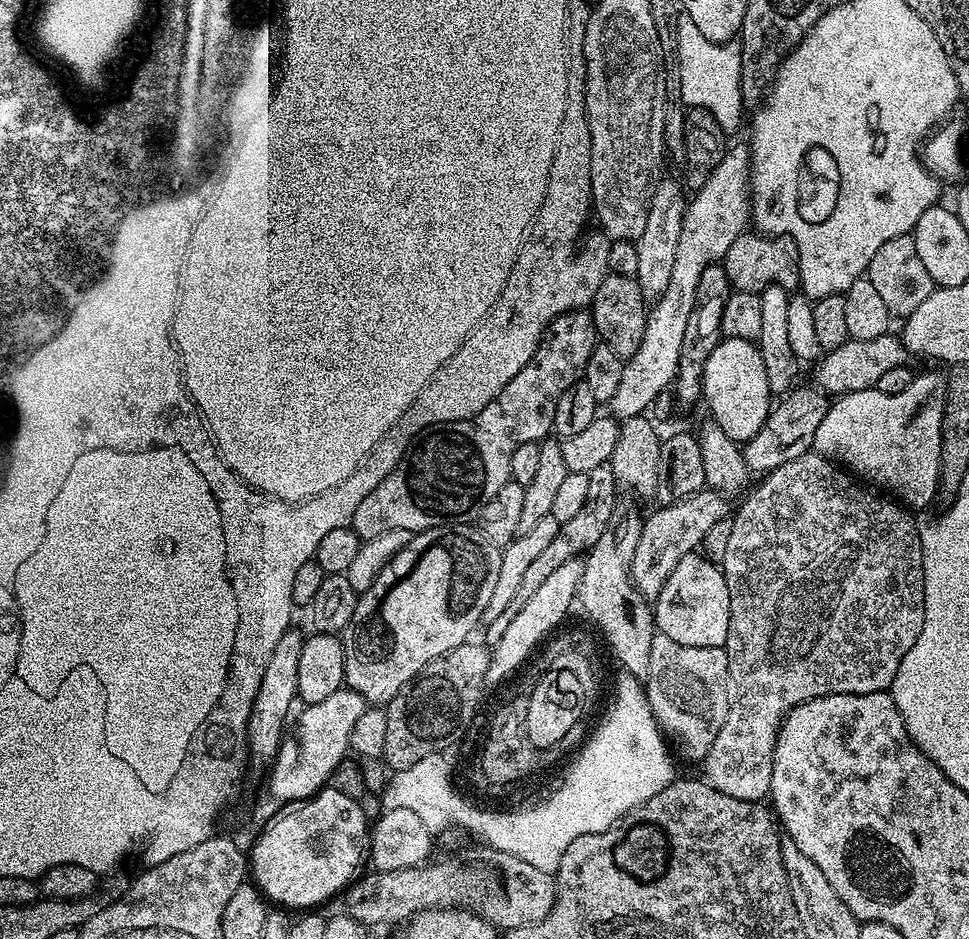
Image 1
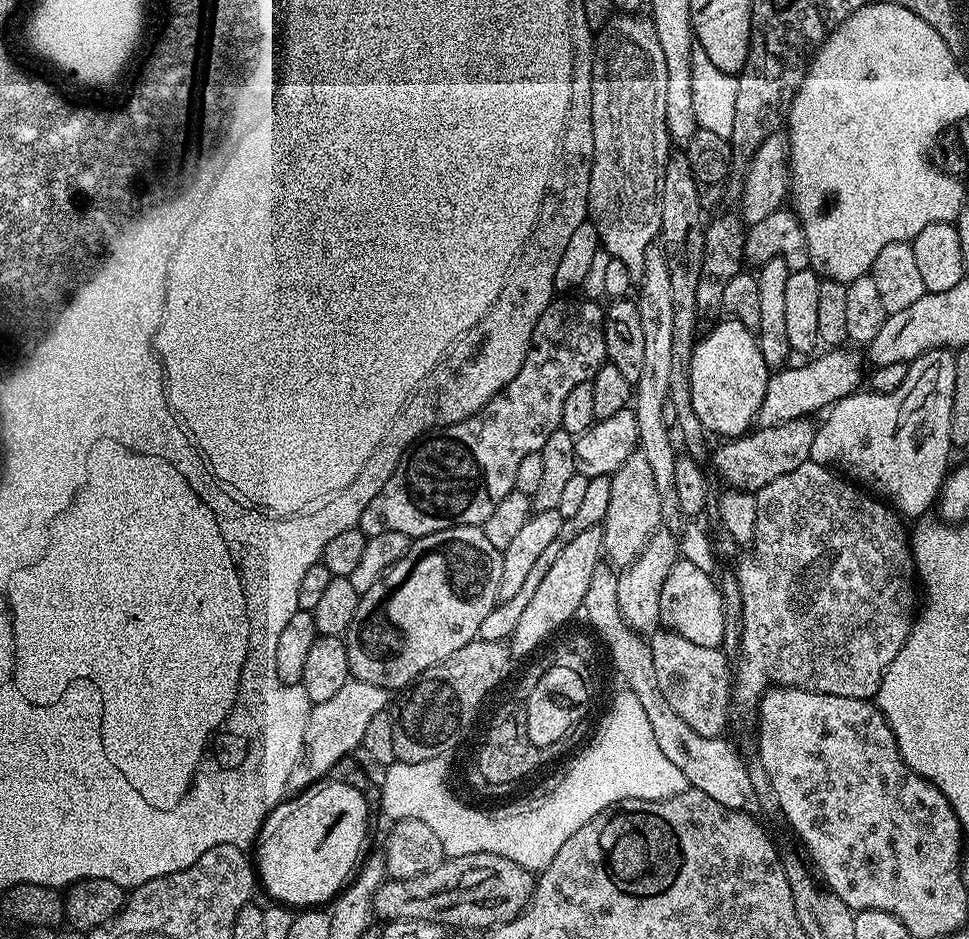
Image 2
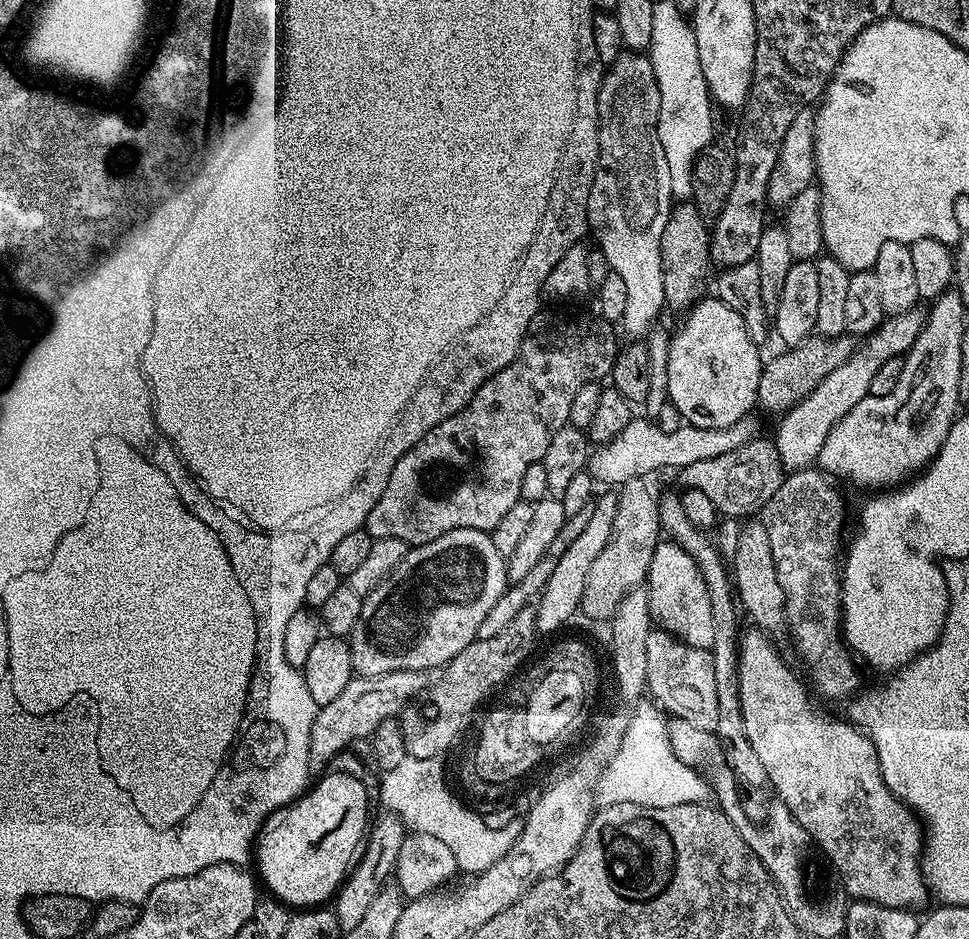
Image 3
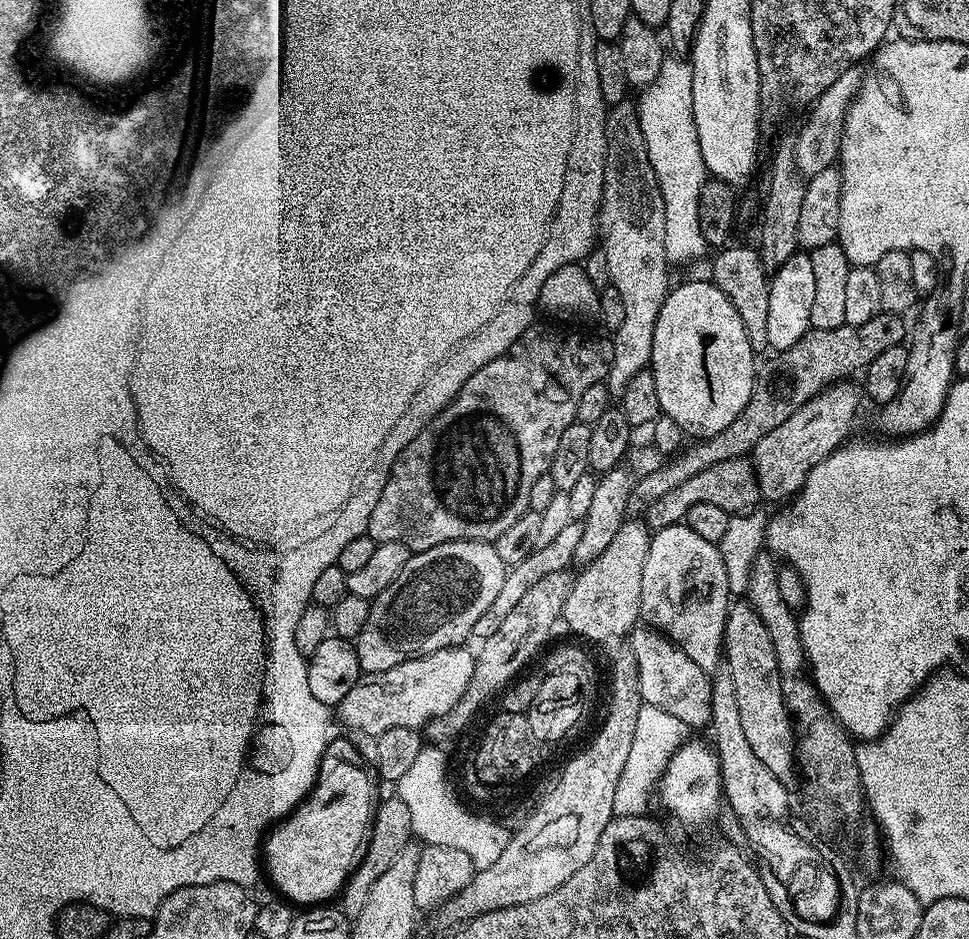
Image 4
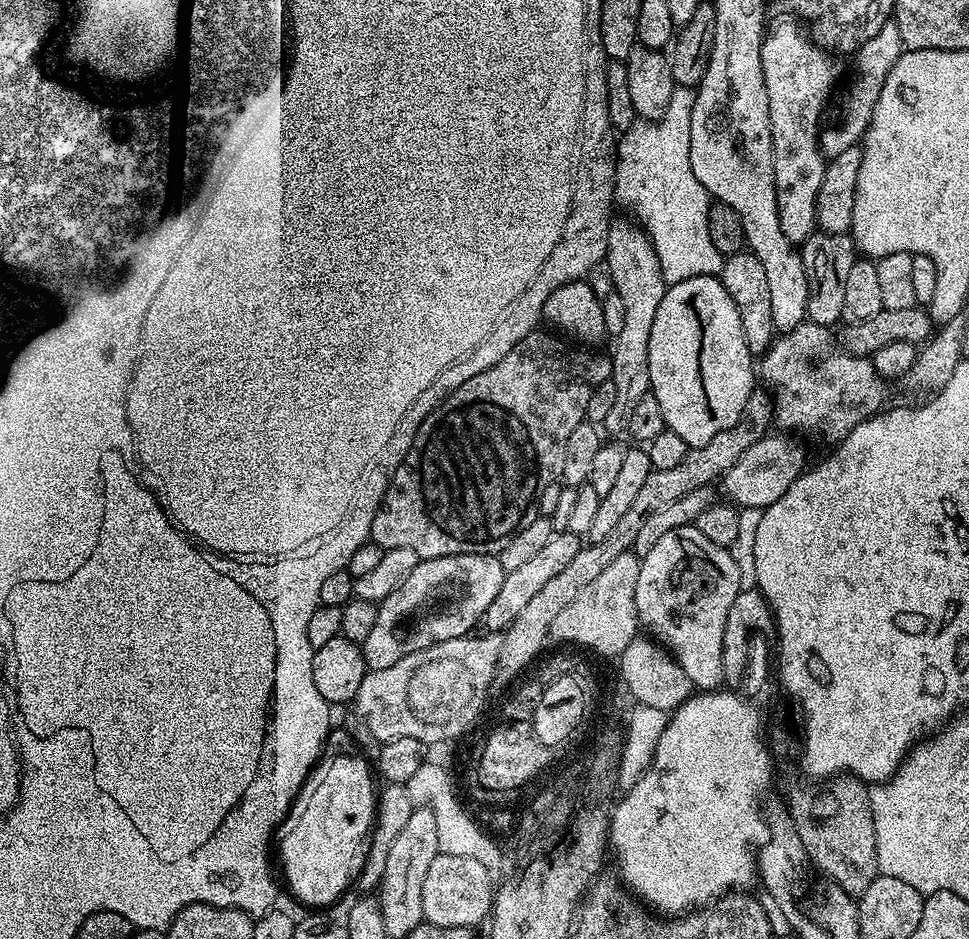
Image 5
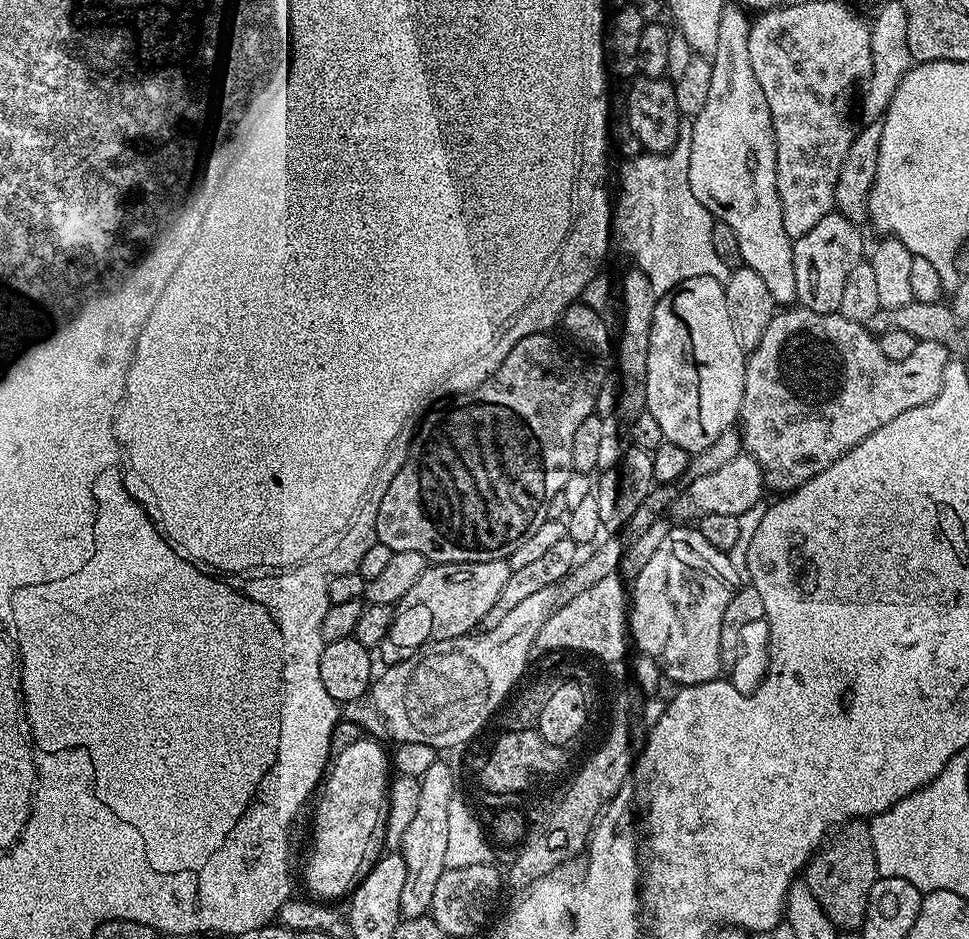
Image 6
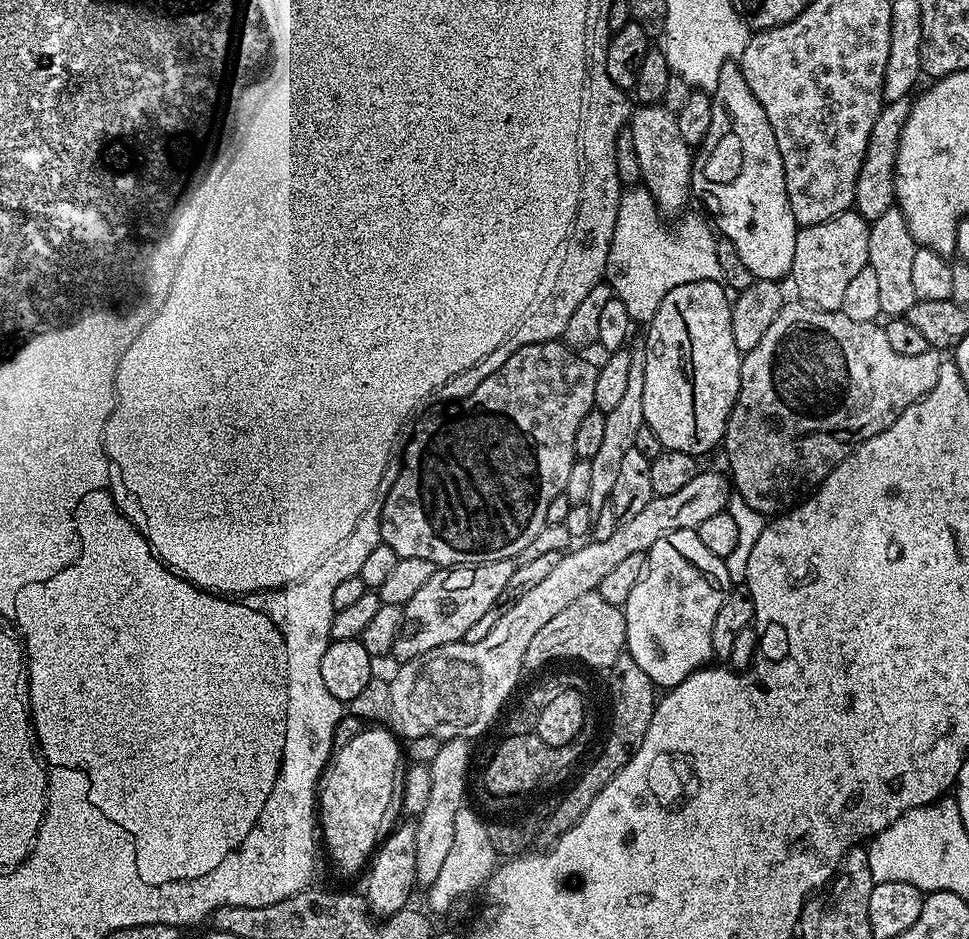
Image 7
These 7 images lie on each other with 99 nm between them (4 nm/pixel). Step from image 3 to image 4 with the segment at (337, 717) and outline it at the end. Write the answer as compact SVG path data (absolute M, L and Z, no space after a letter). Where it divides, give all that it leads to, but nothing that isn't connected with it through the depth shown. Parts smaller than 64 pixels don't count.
M453 646L434 650L434 654L407 660L390 670L361 675L360 683L354 686L354 690L350 690L350 694L346 694L346 698L342 698L338 706L339 723L341 720L345 729L364 730L367 734L376 737L382 734L382 730L394 730L394 726L406 726L420 730L423 729L423 724L431 725L433 721L455 707L468 689L476 664L473 653L468 653L466 649L467 647L464 646Z

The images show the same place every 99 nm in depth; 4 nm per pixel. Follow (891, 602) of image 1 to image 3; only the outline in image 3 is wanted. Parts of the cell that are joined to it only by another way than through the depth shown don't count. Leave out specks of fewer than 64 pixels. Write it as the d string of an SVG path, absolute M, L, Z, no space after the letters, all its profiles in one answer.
M809 466L793 471L791 474L785 475L784 481L778 486L778 494L774 494L774 498L770 498L766 507L762 512L764 525L768 528L770 534L770 550L774 554L774 566L778 570L778 582L784 591L784 618L786 621L787 631L792 631L792 644L796 647L796 652L800 655L802 663L808 667L808 672L812 675L812 680L816 683L816 688L824 696L848 696L851 697L857 691L856 687L860 684L860 676L856 673L856 668L852 665L853 657L850 655L849 649L846 647L842 639L842 609L840 606L840 578L842 575L842 540L840 544L840 531L844 528L844 504L840 501L840 496L836 493L836 488L832 484L823 471L817 470L815 467Z

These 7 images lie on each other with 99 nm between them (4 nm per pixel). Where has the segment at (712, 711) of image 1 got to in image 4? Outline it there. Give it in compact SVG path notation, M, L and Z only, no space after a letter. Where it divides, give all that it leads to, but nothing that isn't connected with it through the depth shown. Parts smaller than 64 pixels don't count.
M637 626L626 640L634 662L638 664L638 686L646 704L653 704L666 714L674 714L689 729L696 730L712 719L712 676L697 666L678 645L655 628Z

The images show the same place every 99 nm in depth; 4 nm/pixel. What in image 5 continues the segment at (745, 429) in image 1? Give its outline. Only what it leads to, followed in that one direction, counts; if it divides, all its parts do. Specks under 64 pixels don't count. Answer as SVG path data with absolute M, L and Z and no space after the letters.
M715 276L686 278L686 282L668 284L665 287L662 302L658 302L658 314L654 314L654 326L650 329L648 365L650 366L650 382L652 383L650 395L658 398L658 406L662 406L664 427L678 434L689 448L706 446L706 442L710 442L710 438L714 438L714 434L722 434L722 430L730 430L730 426L734 426L740 421L742 410L746 410L746 398L750 398L750 394L754 391L755 384L752 383L757 383L758 376L754 371L754 357L746 346L746 334L742 334L742 318L738 318L738 306L734 306L734 298L730 298L730 294L726 294L726 286L722 286L719 278Z

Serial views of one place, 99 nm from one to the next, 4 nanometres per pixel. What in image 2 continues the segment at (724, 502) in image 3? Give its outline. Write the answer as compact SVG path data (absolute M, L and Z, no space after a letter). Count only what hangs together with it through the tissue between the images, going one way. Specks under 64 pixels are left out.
M811 419L791 420L769 428L757 427L745 435L725 439L721 443L724 445L711 453L711 467L720 471L729 489L755 494L774 482L774 478L782 478L782 474L790 474L790 470L798 470L798 466L809 463L816 428L808 420Z

